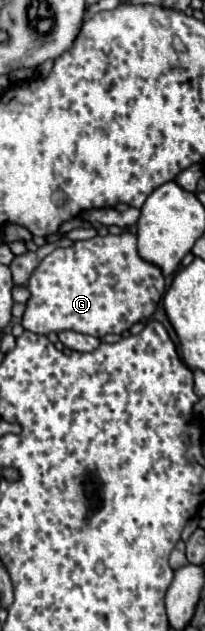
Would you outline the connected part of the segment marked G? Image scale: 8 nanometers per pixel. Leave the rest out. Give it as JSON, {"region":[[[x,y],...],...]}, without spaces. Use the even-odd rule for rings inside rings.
{"region":[[[132,233],[98,235],[52,251],[32,273],[28,289],[32,297],[22,317],[26,331],[48,335],[72,329],[104,337],[108,333],[122,333],[134,323],[152,317],[164,295],[164,277],[156,265],[146,263],[138,255]]]}

